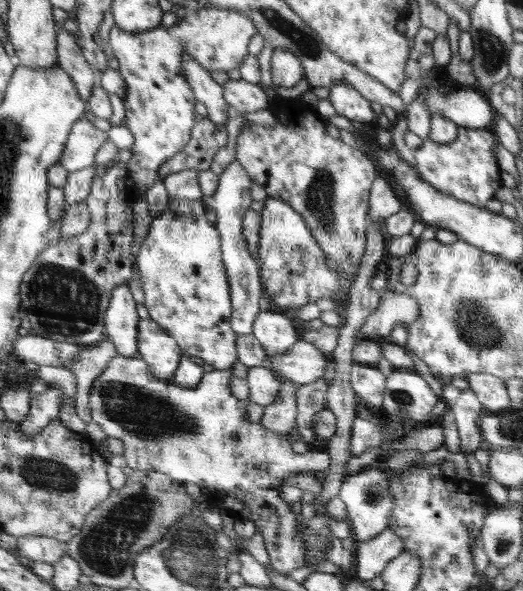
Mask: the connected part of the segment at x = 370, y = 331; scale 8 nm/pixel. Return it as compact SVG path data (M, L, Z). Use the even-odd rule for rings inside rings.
M387 292L381 297L379 307L367 316L359 335L364 339L387 338L395 325L403 322L412 322L419 316L419 305L415 298L405 295Z

